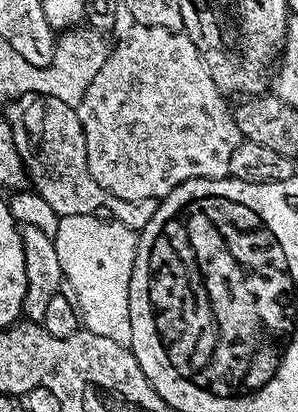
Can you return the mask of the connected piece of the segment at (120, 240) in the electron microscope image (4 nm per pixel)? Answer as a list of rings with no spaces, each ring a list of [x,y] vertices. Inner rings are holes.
[[[95,213],[59,218],[54,236],[58,263],[62,263],[64,279],[74,287],[74,295],[78,295],[76,308],[83,328],[102,335],[102,339],[131,346],[134,335],[130,331],[130,275],[137,260],[138,233],[120,221],[100,219]]]

